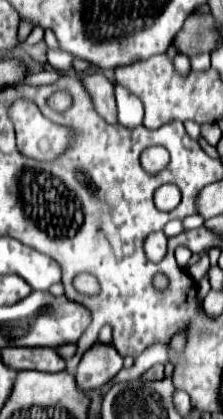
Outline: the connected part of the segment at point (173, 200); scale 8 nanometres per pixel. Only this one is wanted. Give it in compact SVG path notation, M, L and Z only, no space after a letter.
M161 185L155 191L155 205L159 211L171 211L179 205L181 192L176 185Z

